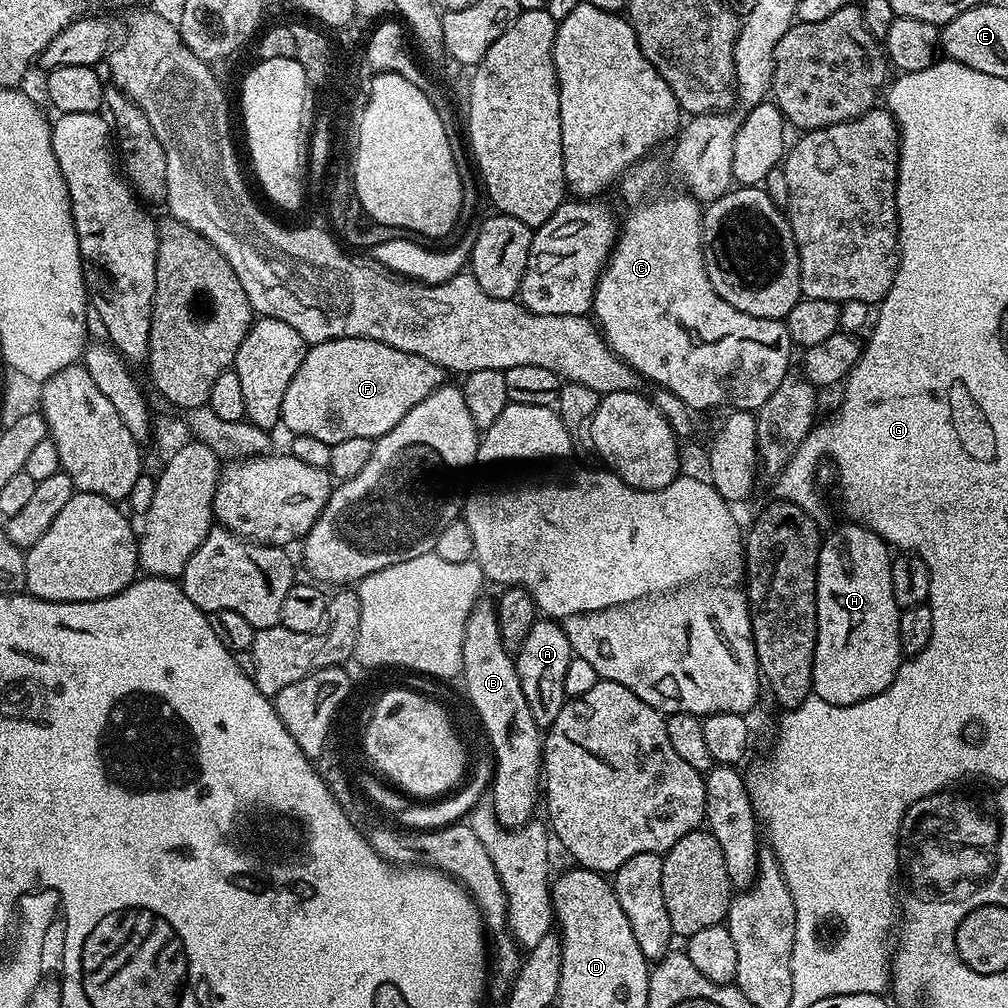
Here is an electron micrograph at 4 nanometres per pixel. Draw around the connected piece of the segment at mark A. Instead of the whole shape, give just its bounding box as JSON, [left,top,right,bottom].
[515,618,573,730]

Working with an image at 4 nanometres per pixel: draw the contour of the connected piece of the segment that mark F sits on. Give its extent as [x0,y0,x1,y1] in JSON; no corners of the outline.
[280,338,446,445]

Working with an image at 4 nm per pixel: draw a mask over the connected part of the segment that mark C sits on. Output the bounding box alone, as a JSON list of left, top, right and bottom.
[591,167,794,410]

